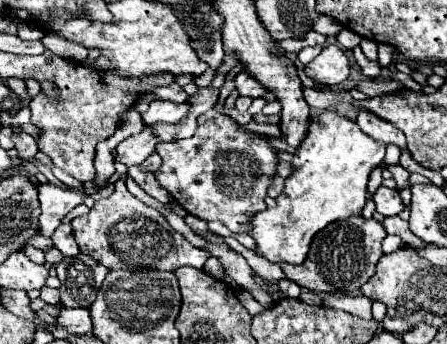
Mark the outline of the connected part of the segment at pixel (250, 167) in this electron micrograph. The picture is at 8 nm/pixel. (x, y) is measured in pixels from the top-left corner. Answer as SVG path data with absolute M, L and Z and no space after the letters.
M213 109L199 115L193 137L159 143L157 153L163 159L161 171L155 173L157 181L167 189L173 201L199 219L217 219L235 233L247 233L251 215L267 207L267 187L279 163L277 149L267 139L241 131L225 113Z

